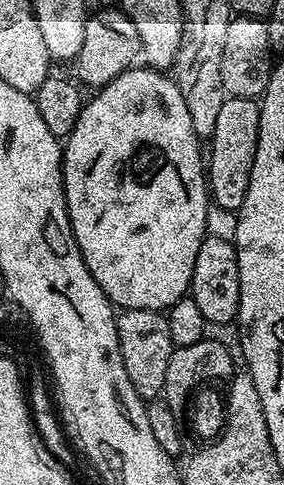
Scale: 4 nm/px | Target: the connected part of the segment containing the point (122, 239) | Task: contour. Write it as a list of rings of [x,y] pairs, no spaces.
[[[131,68],[125,70],[120,76],[116,76],[116,80],[112,80],[101,90],[93,95],[94,99],[87,101],[82,107],[80,116],[76,120],[76,128],[72,128],[70,137],[65,139],[64,149],[62,152],[62,183],[64,184],[64,192],[66,193],[66,207],[68,208],[68,216],[72,224],[72,232],[76,236],[76,244],[80,248],[80,256],[84,256],[84,264],[88,268],[88,272],[92,272],[92,276],[96,280],[96,284],[100,284],[100,288],[106,293],[106,297],[114,303],[115,307],[122,310],[161,310],[163,312],[170,309],[172,304],[176,304],[180,299],[187,297],[190,281],[192,280],[192,268],[196,268],[196,252],[200,252],[200,244],[208,237],[206,230],[206,202],[208,206],[208,174],[204,169],[204,150],[200,147],[200,139],[196,136],[196,128],[192,128],[192,116],[188,112],[188,104],[184,104],[184,96],[180,92],[177,81],[169,73],[161,70],[151,70],[149,68]]]

